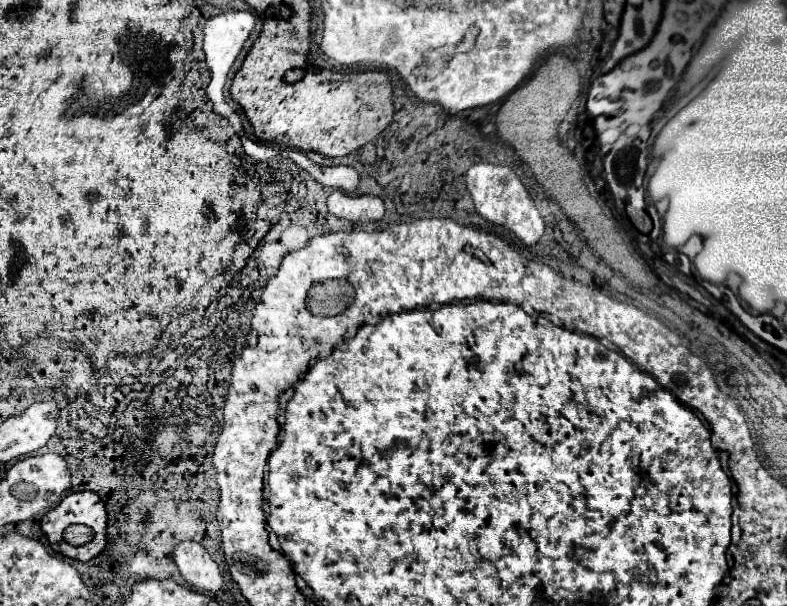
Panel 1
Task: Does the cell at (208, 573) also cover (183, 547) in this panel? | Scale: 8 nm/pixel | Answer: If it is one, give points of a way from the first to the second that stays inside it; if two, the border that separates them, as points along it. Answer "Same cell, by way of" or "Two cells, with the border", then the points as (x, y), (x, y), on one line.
Same cell, by way of (183, 557)

